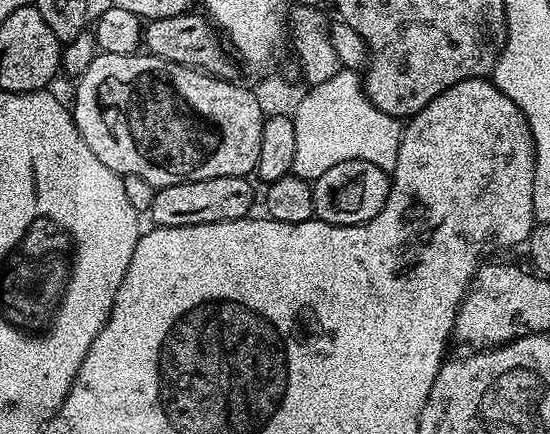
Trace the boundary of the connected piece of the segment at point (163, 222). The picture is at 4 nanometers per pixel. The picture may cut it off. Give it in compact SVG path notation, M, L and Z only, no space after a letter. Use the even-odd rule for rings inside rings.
M247 176L230 178L206 178L191 180L174 186L166 186L157 191L154 206L150 213L151 223L158 228L170 226L198 226L210 222L243 220L249 215L252 203L257 203L258 192L252 189L253 181Z

